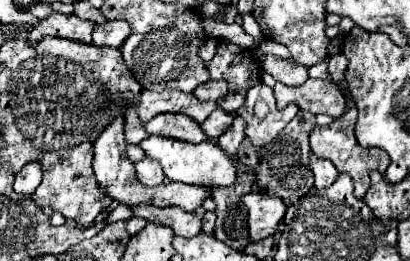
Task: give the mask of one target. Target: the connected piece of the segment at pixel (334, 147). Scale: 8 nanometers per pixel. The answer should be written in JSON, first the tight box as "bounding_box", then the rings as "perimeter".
{"bounding_box":[311,106,389,198],"perimeter":[[[353,106],[351,110],[347,110],[341,118],[331,122],[329,126],[315,126],[313,132],[311,132],[311,152],[317,158],[331,160],[339,172],[349,174],[353,178],[353,184],[355,184],[355,196],[365,198],[365,194],[369,190],[369,172],[371,170],[385,172],[387,166],[389,166],[389,156],[385,154],[385,150],[361,148],[357,144],[355,134],[353,134],[355,132],[355,118],[357,118],[357,108]]]}

